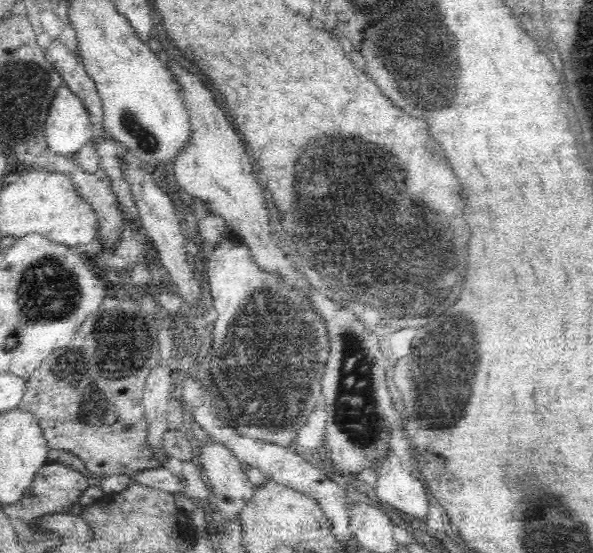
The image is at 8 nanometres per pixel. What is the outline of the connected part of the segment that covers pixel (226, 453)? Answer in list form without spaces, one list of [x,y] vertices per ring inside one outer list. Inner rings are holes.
[[[209,440],[209,442],[199,443],[197,449],[197,464],[212,489],[214,500],[211,506],[221,512],[223,518],[232,519],[240,514],[244,504],[250,499],[253,484],[241,469],[241,462],[235,457],[235,453],[219,441]]]

